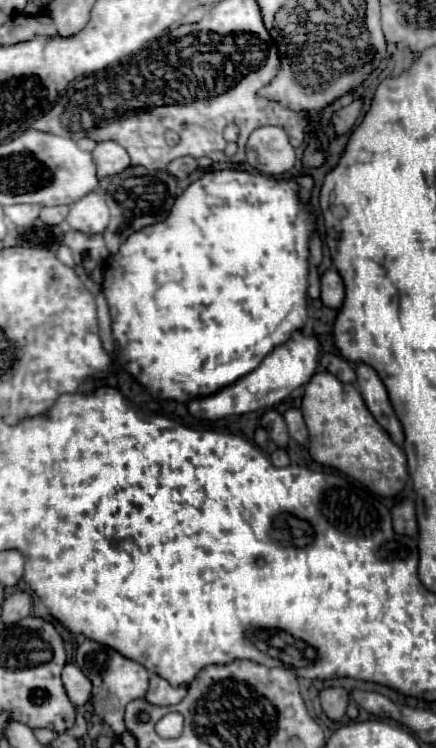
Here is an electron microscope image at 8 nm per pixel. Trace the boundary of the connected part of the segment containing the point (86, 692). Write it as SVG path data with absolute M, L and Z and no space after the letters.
M67 665L63 669L63 683L67 689L67 695L71 699L73 705L85 705L87 699L91 697L91 683L89 679L81 673L81 669L77 665Z

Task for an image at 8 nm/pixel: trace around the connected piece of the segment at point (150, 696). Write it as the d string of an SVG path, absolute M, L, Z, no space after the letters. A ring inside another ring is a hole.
M151 675L149 681L149 691L147 691L147 701L151 705L177 705L183 697L185 697L187 687L171 687L165 679L161 679L159 675Z

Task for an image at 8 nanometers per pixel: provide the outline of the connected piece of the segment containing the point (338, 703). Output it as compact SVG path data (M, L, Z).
M329 687L329 689L321 691L319 699L321 699L321 707L323 707L325 715L333 721L339 721L345 715L345 709L349 703L349 693L343 687Z

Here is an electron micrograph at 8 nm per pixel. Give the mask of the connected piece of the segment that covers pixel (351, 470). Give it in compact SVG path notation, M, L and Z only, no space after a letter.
M327 371L315 373L313 379L305 385L301 411L305 417L307 429L309 429L309 453L311 453L313 461L343 471L345 475L357 479L359 483L363 483L365 487L369 487L371 491L375 491L377 495L383 495L383 497L395 497L405 487L405 483L407 483L405 453L377 425L377 421L373 419L373 415L369 413L369 409L365 407L361 395L359 395L359 391L353 385L341 383L335 375L327 373Z

